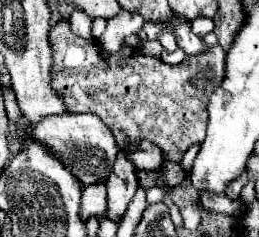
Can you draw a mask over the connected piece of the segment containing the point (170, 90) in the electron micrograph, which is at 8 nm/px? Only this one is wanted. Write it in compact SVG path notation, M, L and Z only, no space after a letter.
M61 18L51 28L51 44L53 44L53 86L65 98L65 106L69 112L93 112L97 114L113 132L117 146L123 148L121 160L115 160L113 170L107 178L107 198L109 210L107 216L117 220L125 214L127 204L135 196L139 186L137 170L133 162L129 162L125 150L129 146L137 146L137 142L149 140L159 146L167 160L181 162L183 154L191 144L201 144L205 138L205 122L209 122L207 100L209 94L221 84L225 70L221 66L213 68L213 82L197 90L191 86L189 78L201 70L201 64L185 60L177 66L165 64L161 58L147 56L139 48L123 46L117 56L107 54L95 42L93 36L81 38L71 30L69 18Z

